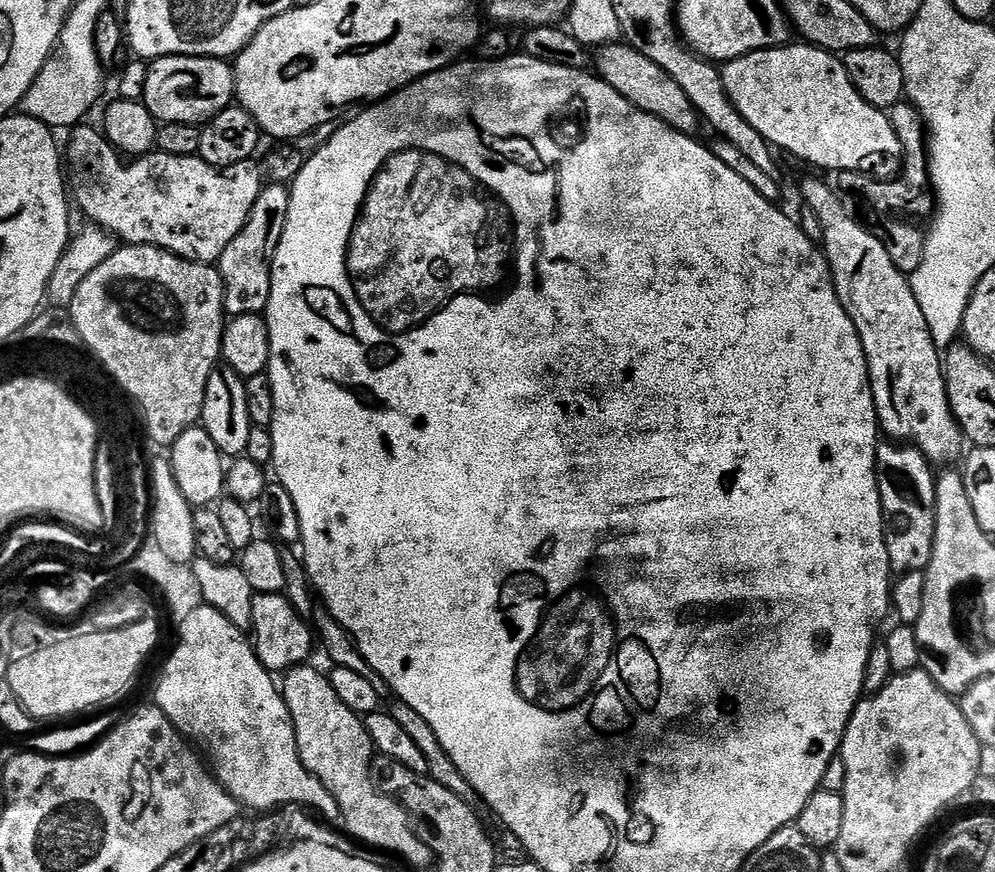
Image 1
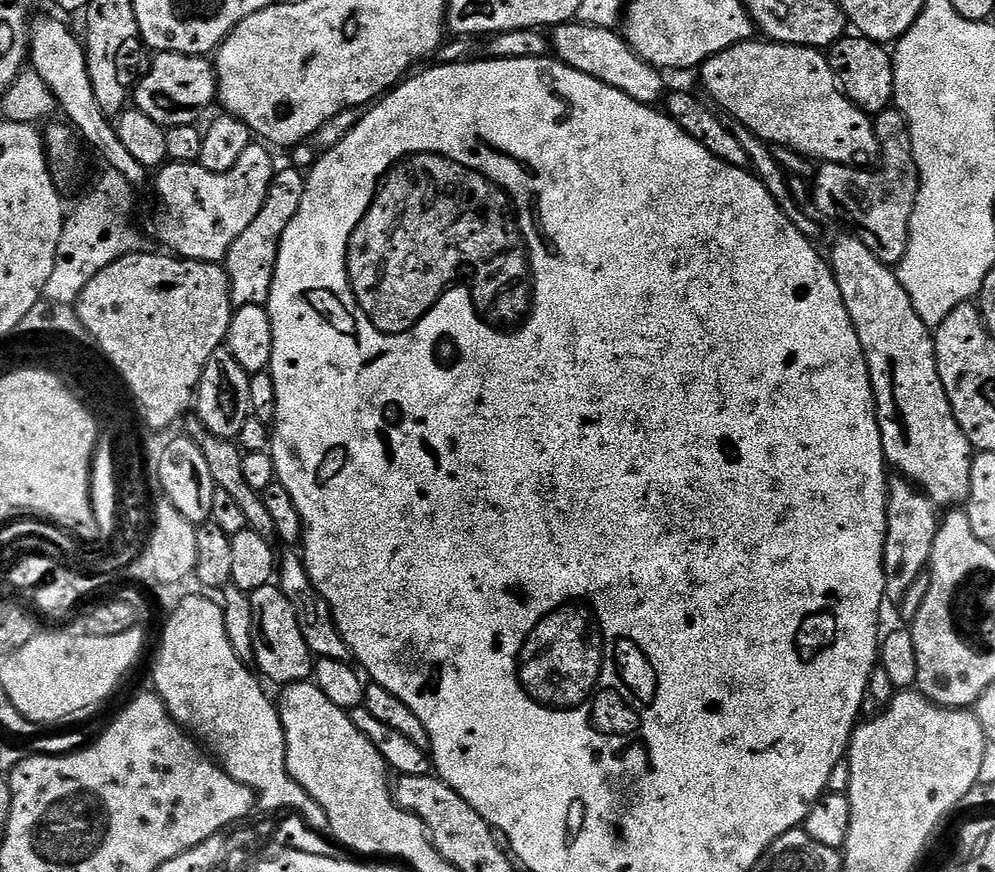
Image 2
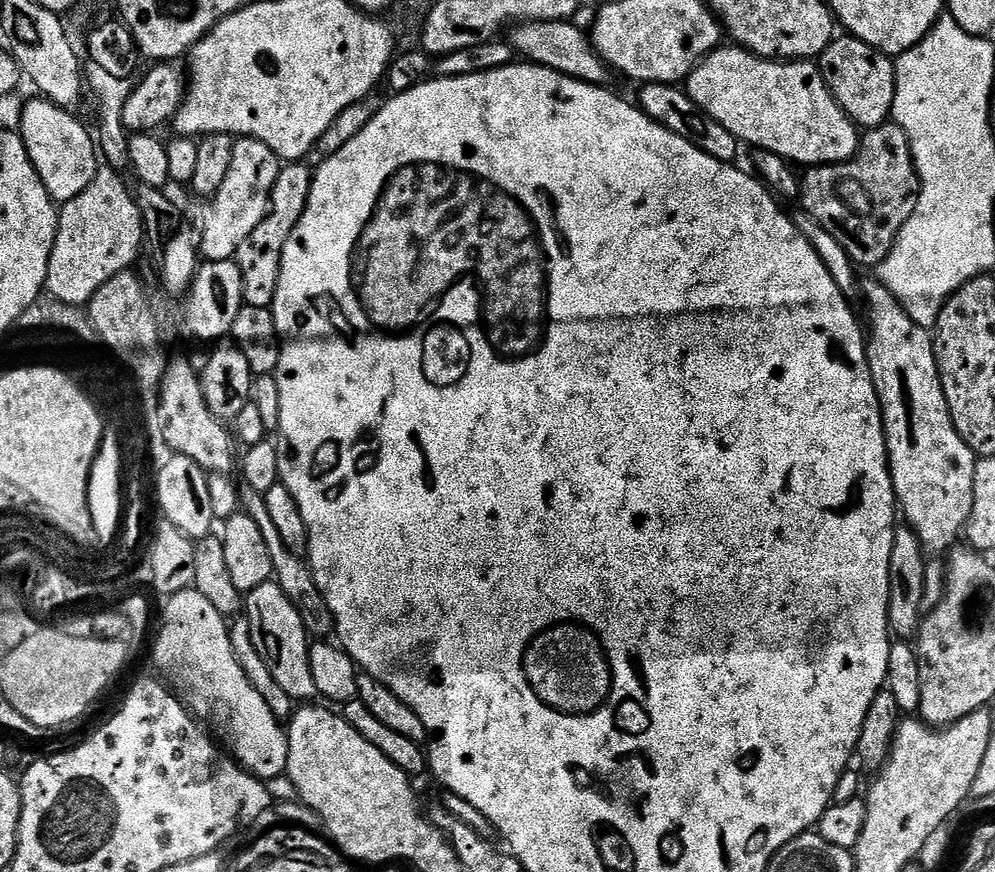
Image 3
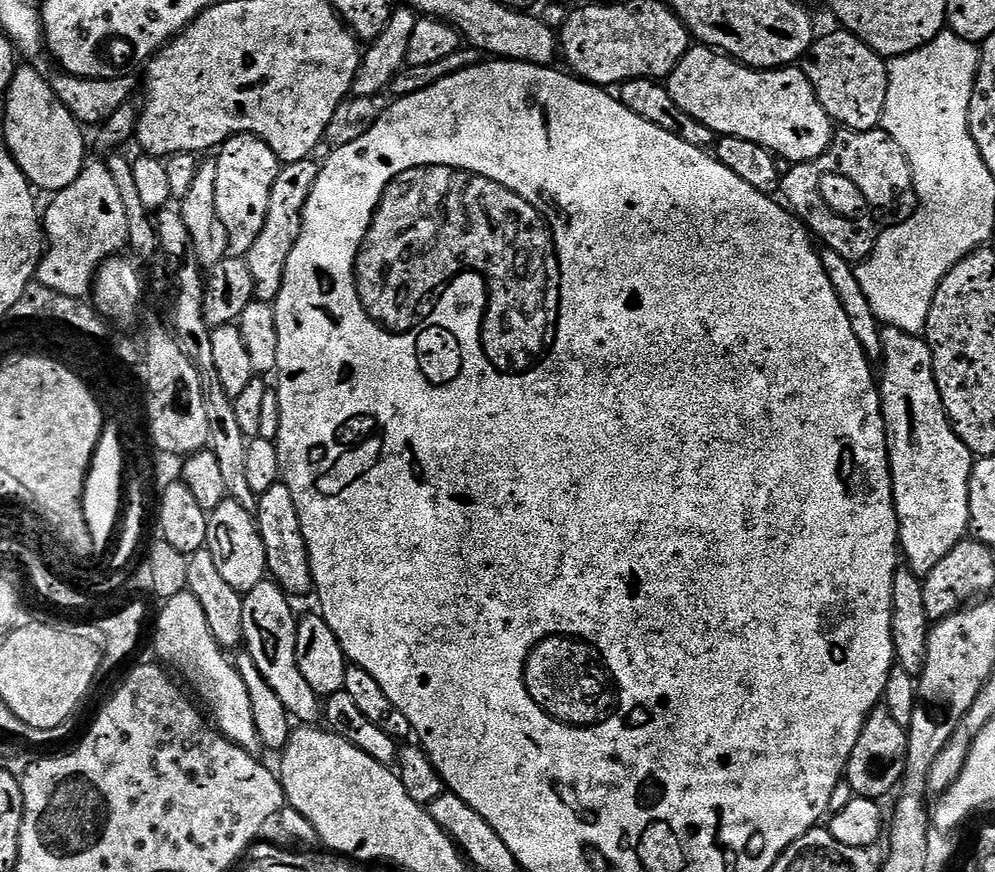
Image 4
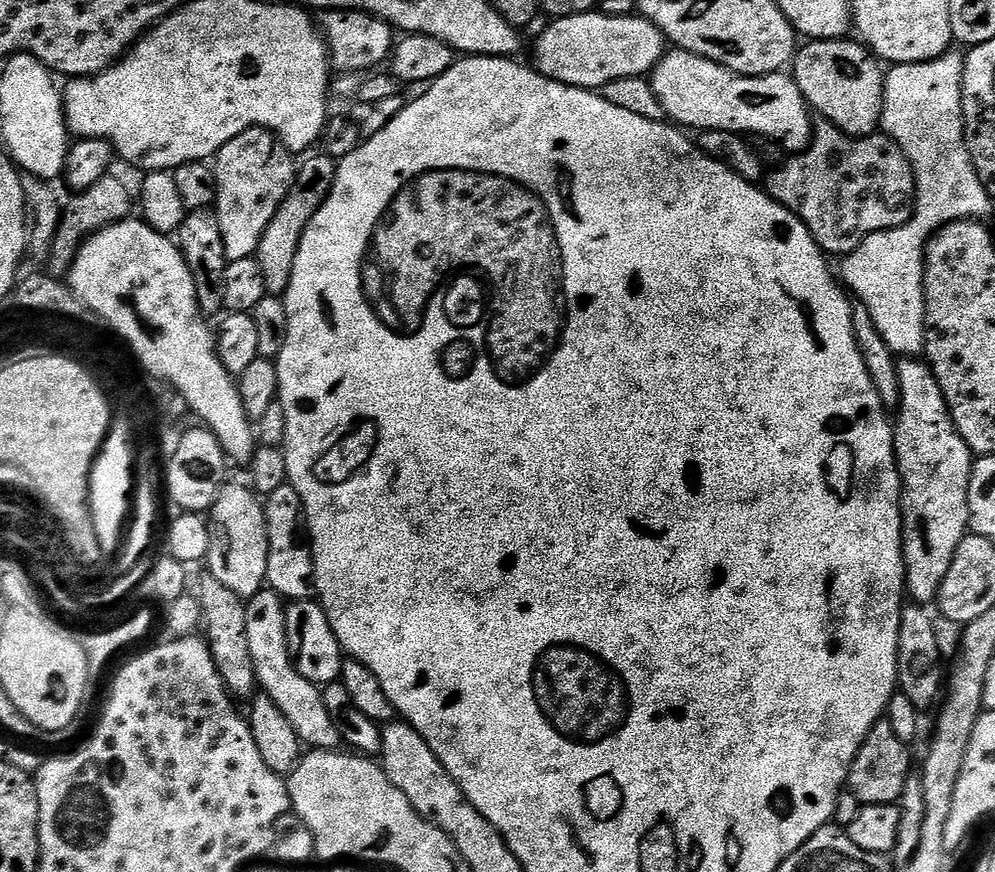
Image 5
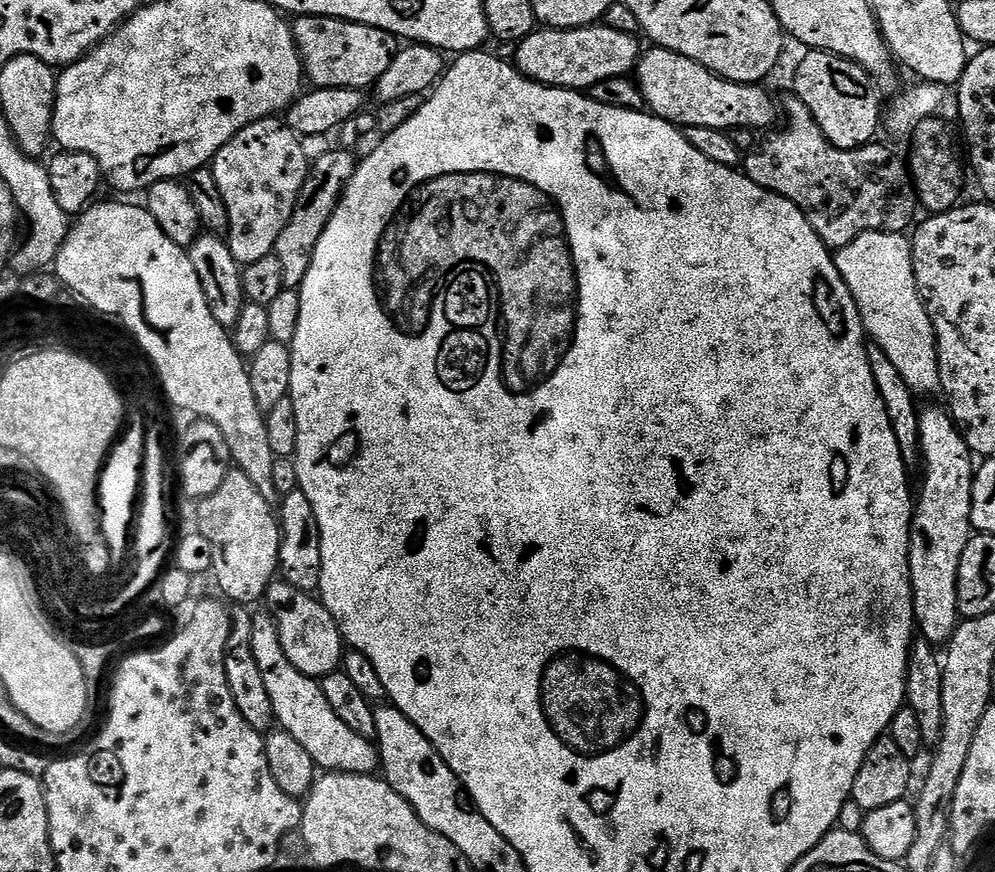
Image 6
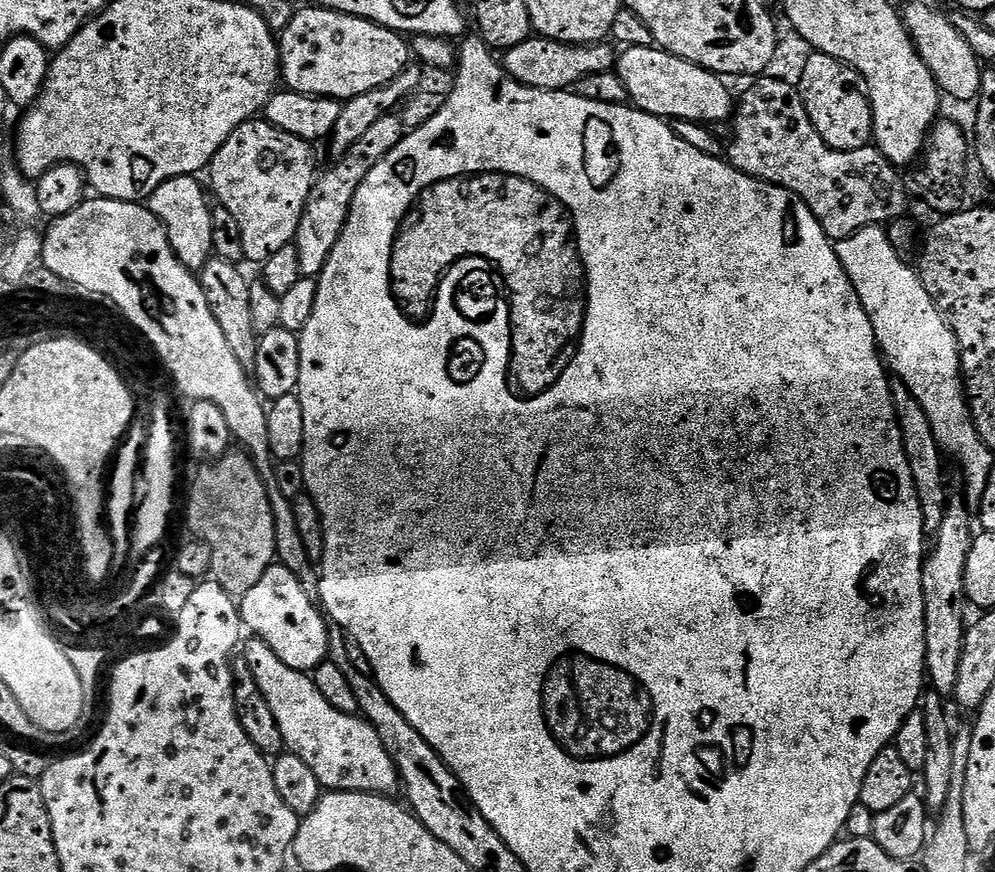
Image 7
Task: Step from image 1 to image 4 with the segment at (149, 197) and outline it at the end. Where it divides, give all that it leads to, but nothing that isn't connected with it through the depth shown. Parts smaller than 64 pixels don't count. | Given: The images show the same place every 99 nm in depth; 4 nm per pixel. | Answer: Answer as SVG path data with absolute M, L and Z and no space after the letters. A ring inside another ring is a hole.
M232 136L228 143L219 149L216 193L218 214L228 235L229 257L247 257L254 246L258 234L273 211L272 191L281 167L282 161L276 157L272 147L259 136Z

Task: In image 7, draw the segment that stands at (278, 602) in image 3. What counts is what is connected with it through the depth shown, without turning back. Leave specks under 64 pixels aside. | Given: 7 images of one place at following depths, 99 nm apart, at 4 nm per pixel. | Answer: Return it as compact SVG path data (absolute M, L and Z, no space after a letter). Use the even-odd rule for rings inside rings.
M255 638L249 641L242 648L242 663L250 670L254 682L258 682L258 690L262 690L266 703L270 705L278 730L282 730L285 749L302 758L302 762L314 770L321 789L373 792L376 796L391 797L392 791L401 787L400 773L371 722L359 714L351 716L334 710L334 706L318 694L318 686L309 673L286 666L266 642Z

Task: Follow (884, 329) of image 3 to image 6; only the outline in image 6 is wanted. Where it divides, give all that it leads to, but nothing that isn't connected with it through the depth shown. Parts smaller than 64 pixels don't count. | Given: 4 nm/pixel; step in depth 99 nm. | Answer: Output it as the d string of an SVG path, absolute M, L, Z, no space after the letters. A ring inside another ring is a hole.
M943 407L923 409L920 412L920 454L924 468L924 485L918 488L918 499L912 513L912 541L910 542L910 578L912 579L912 607L918 632L933 646L947 645L958 625L958 566L962 550L974 535L972 527L972 478L974 453L964 441L964 433Z

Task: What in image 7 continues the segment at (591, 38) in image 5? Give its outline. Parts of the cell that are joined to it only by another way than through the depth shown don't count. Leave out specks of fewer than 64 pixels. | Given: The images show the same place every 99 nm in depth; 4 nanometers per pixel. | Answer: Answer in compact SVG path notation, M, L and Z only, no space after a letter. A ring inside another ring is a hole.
M529 38L526 42L507 49L503 53L502 68L515 83L525 84L531 88L546 90L547 92L563 92L571 89L582 78L586 78L590 74L609 71L613 67L614 52L612 56L611 50L606 45L607 43L604 42L598 44L563 44L543 38Z

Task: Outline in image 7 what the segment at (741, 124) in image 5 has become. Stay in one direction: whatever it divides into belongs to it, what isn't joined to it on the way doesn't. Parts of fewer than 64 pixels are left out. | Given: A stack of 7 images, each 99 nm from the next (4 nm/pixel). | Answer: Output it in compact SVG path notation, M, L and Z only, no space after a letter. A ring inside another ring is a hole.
M655 46L625 47L621 52L624 53L621 56L619 53L614 71L628 95L628 100L640 111L648 112L652 116L671 118L673 121L727 121L731 117L734 111L734 96L732 100L727 86L724 85L727 83L717 73L707 72L706 69Z

